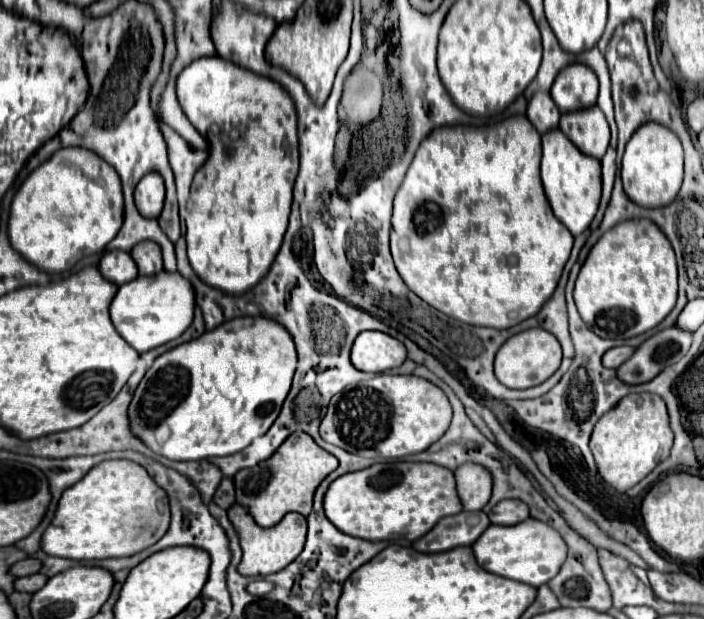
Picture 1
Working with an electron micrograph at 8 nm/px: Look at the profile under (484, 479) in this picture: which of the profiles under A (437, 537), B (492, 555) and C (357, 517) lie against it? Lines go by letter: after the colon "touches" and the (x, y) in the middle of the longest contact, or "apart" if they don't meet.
A: touches (472, 510)
B: apart
C: touches (457, 490)

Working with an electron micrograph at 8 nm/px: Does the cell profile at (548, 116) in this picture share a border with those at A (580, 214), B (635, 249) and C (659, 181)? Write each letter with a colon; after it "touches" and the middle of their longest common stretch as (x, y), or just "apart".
A: touches (549, 130)
B: apart
C: apart

